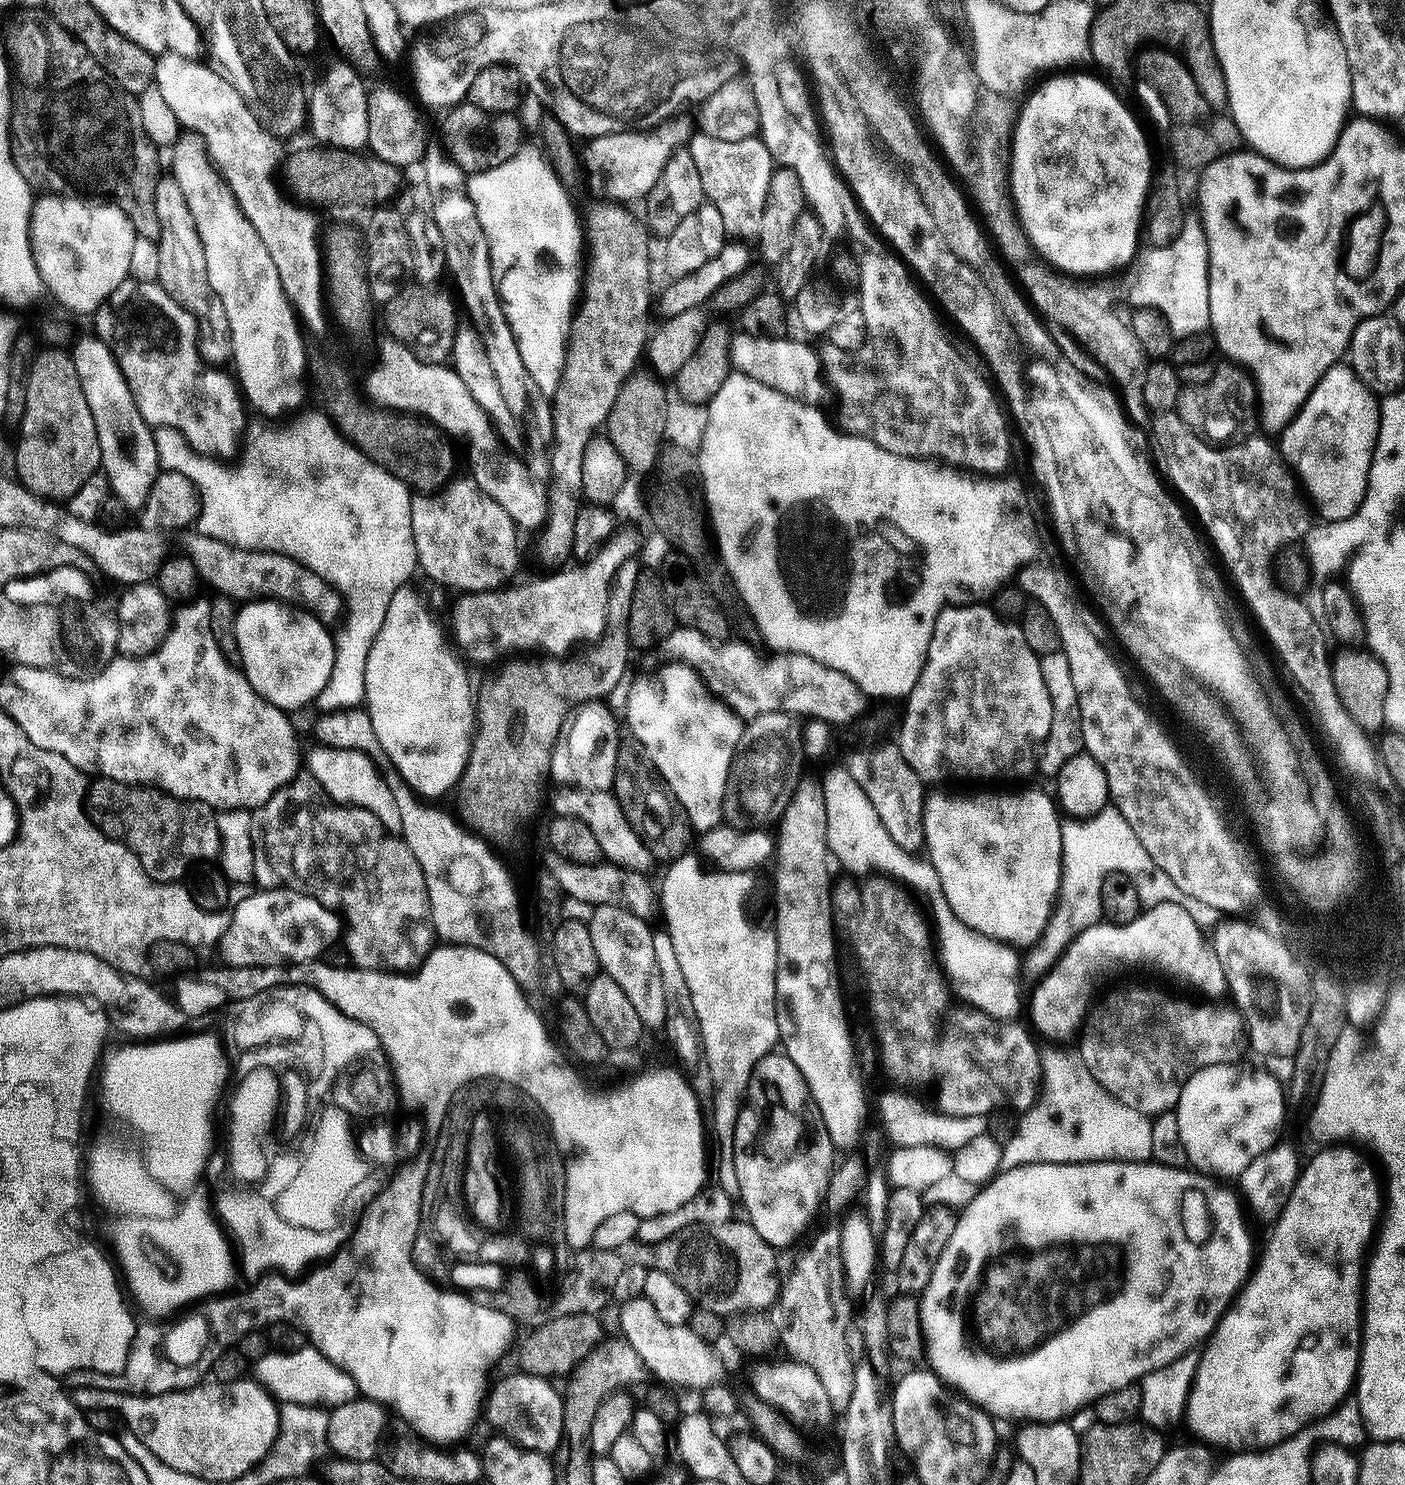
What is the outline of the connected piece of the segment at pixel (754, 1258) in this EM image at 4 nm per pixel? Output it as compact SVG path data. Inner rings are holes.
M736 1218L732 1221L736 1228L728 1228L724 1236L712 1236L712 1240L704 1240L704 1244L688 1244L684 1238L677 1239L680 1245L680 1279L677 1282L684 1280L684 1284L688 1284L686 1291L699 1307L714 1310L714 1314L725 1318L763 1313L763 1308L777 1303L782 1285L782 1276L776 1273L777 1249L772 1248L766 1242L766 1238L758 1234L758 1230L754 1230L751 1222L748 1227L740 1228L743 1219Z

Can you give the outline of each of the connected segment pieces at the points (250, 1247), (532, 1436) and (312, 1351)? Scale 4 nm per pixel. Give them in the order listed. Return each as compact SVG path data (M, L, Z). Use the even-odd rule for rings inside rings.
M221 1210L218 1216L226 1225L227 1231L234 1237L234 1244L238 1249L239 1267L240 1264L244 1267L245 1274L252 1282L260 1280L269 1270L289 1272L288 1270L298 1268L307 1269L331 1256L348 1239L344 1234L344 1228L340 1228L340 1232L315 1232L316 1228L324 1228L324 1224L312 1224L310 1229L293 1226L291 1223L282 1224L280 1210L271 1211L269 1216L264 1212ZM268 1218L270 1224L264 1224Z
M514 1372L514 1374L502 1379L496 1386L491 1387L484 1404L484 1418L496 1428L497 1433L507 1436L515 1441L521 1448L530 1449L531 1452L540 1452L551 1455L558 1446L563 1443L563 1395L556 1390L547 1377L530 1375L528 1373Z
M309 1346L297 1352L269 1351L268 1355L255 1361L254 1372L257 1372L255 1375L259 1383L267 1386L268 1390L285 1404L335 1406L357 1399L358 1396L358 1389L351 1374L337 1364L328 1368L327 1357L316 1346Z

